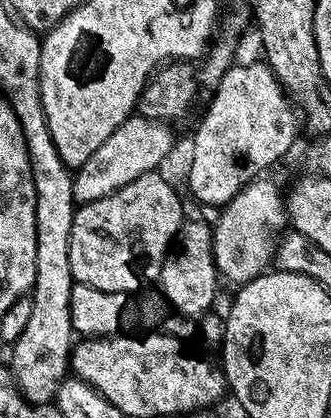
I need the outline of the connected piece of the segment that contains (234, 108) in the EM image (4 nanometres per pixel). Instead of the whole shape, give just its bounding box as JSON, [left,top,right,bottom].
[186,60,300,208]

